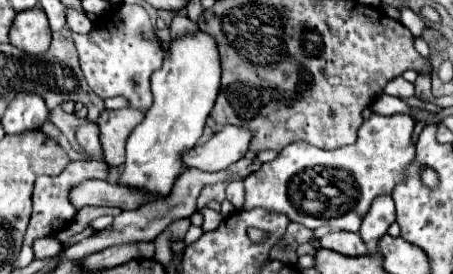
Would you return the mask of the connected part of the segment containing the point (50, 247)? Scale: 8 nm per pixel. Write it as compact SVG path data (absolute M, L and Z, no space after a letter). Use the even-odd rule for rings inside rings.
M39 238L37 242L33 242L33 250L35 250L35 258L49 258L49 256L57 256L61 252L61 242L57 238Z

